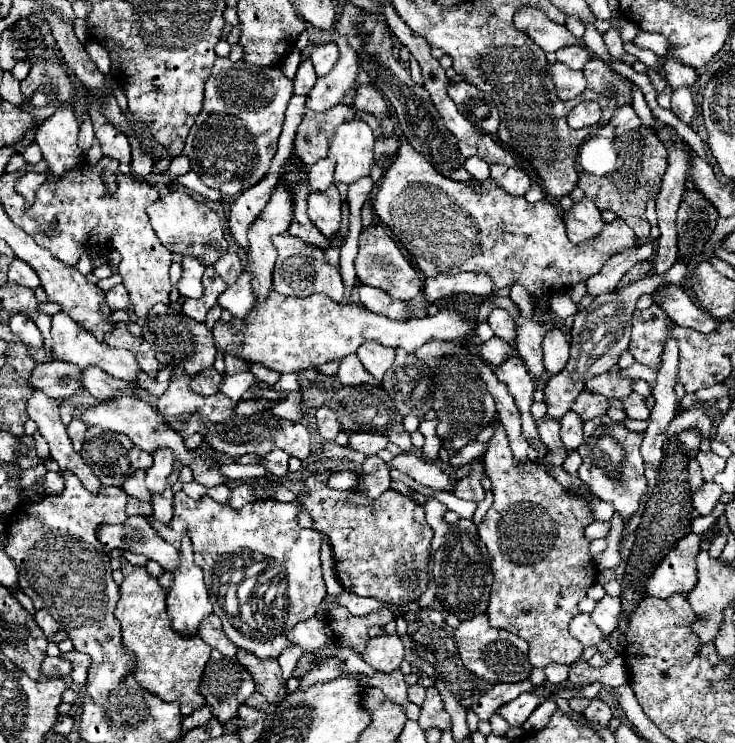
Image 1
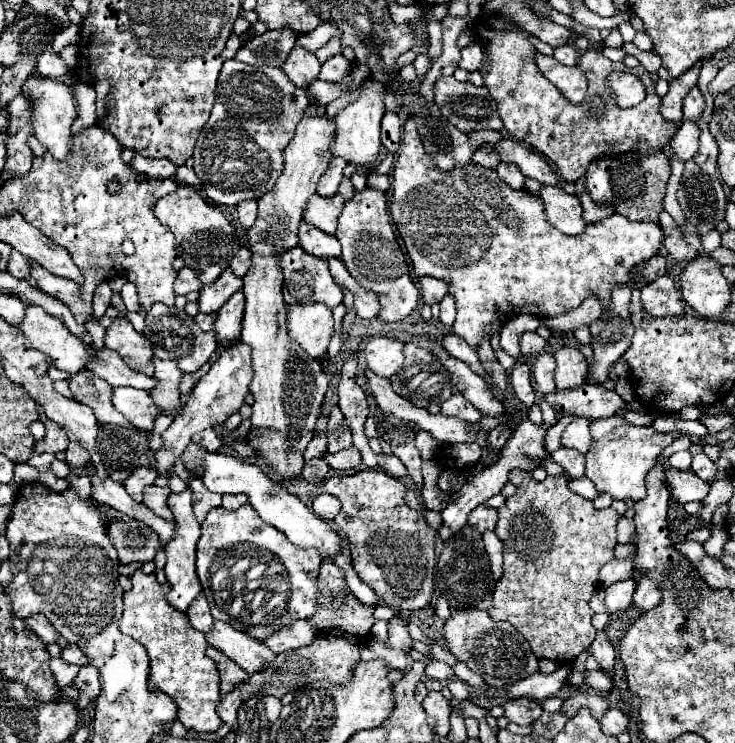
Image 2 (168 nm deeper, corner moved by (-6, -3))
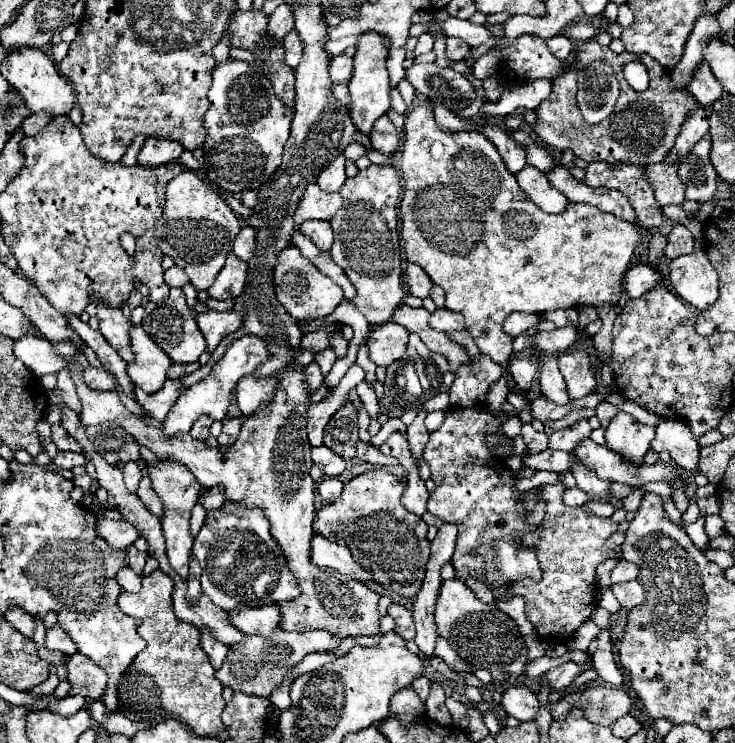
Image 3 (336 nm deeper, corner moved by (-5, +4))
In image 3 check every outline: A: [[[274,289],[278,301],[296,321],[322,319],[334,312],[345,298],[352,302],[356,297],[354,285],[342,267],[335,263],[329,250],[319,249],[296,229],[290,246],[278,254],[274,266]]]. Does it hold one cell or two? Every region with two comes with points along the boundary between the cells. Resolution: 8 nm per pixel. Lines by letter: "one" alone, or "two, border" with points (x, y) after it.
A: two, border (290, 244), (293, 244), (322, 272), (329, 276), (339, 286), (344, 298)

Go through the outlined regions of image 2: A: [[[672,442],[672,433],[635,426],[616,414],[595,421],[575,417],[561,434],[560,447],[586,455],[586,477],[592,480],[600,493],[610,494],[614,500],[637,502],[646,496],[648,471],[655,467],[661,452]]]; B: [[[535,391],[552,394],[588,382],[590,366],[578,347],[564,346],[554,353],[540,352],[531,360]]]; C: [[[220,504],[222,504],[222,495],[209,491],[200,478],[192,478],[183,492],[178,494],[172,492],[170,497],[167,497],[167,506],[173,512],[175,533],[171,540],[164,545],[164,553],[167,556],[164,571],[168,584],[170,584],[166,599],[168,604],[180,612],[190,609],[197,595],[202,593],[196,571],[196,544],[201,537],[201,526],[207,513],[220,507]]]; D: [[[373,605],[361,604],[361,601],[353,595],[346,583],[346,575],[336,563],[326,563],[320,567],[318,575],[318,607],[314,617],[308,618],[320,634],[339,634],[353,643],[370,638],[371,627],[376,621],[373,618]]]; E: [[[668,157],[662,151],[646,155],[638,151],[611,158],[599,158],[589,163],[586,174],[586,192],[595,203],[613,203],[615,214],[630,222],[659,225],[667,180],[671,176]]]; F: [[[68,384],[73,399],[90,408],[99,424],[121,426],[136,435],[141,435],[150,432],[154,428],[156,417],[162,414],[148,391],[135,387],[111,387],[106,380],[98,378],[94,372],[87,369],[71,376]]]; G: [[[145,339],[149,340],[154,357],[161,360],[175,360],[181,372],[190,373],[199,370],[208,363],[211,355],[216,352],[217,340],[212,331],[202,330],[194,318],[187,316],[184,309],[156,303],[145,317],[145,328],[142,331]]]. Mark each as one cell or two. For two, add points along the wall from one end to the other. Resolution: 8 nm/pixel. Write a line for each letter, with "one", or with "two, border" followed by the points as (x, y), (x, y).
A: two, border (590, 421), (591, 444), (586, 455)
B: two, border (554, 353), (555, 368), (553, 380), (558, 389)
C: two, border (188, 486), (191, 491), (193, 514), (201, 523)
D: one
E: one
F: two, border (112, 387), (111, 403), (141, 433)
G: one

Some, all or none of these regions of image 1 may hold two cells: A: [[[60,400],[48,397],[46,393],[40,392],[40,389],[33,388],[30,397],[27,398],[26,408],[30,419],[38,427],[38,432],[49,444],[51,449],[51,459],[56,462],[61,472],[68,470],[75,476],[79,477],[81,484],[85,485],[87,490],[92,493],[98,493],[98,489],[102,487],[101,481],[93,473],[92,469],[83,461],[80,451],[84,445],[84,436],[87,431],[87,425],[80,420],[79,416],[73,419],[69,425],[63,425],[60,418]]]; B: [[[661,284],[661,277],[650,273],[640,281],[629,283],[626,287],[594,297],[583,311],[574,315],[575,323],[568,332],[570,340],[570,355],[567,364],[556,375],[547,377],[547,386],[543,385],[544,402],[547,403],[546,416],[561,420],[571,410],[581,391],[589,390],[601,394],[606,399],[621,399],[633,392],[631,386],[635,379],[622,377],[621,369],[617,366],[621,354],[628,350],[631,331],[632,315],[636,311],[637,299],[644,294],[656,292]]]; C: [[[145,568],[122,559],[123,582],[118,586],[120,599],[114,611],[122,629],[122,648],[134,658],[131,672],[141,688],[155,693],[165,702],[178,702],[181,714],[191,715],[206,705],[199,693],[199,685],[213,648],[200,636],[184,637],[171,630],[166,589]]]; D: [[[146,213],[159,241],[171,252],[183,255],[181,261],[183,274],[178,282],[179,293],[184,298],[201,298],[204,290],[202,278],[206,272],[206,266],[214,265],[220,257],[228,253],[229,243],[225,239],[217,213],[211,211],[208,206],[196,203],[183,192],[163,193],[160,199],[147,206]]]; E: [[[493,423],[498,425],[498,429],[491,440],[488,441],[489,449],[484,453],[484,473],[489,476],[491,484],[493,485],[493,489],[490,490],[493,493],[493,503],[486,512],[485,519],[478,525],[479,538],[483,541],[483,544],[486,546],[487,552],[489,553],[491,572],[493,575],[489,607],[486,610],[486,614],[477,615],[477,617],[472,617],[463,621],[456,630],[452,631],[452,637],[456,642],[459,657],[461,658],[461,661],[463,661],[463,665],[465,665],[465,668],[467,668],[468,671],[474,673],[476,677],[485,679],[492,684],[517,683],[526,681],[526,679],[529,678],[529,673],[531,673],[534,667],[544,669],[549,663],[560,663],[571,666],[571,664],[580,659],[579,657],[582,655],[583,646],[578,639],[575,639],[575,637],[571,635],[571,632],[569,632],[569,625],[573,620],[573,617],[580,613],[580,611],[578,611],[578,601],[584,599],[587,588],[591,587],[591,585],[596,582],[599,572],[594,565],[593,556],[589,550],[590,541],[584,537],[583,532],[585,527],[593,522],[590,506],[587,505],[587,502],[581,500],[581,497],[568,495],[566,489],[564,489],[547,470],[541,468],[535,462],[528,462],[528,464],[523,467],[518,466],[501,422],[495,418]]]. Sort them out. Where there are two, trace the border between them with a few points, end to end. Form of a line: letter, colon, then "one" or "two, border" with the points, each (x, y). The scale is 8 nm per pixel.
A: two, border (67, 426), (66, 431), (72, 447), (79, 452)
B: two, border (616, 366), (614, 365), (607, 371), (593, 376), (584, 385), (584, 389)
C: one
D: two, border (183, 256), (190, 255), (199, 258), (206, 265)
E: two, border (486, 614), (493, 626), (509, 630), (527, 643), (528, 660), (534, 666)

